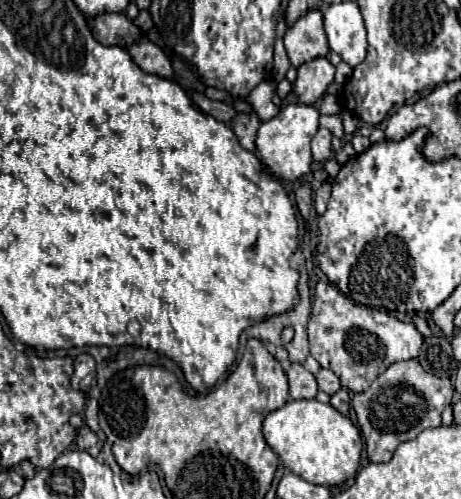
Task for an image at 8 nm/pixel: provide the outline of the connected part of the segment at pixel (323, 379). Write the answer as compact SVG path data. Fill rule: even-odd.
M320 369L316 373L316 381L318 381L318 387L328 395L334 395L340 389L340 379L330 369Z

